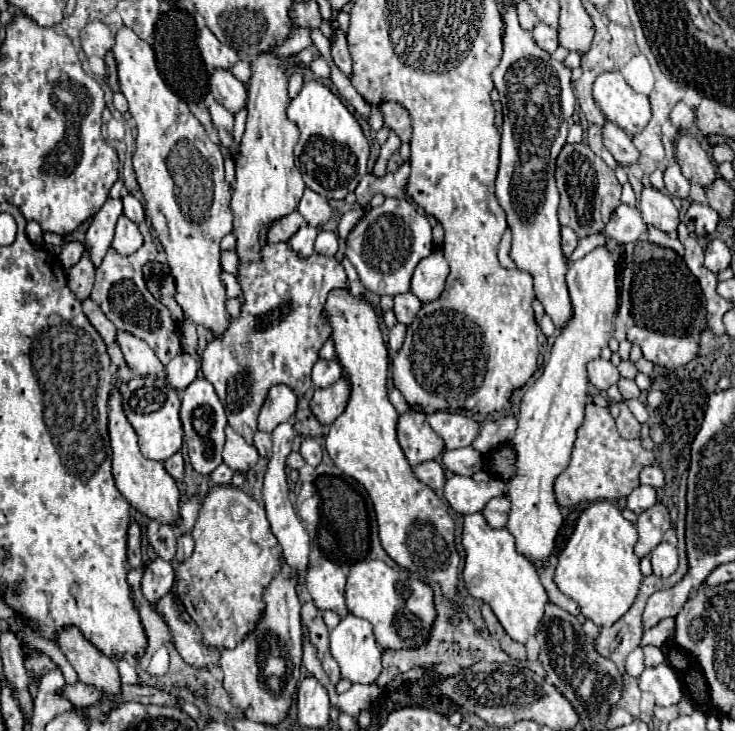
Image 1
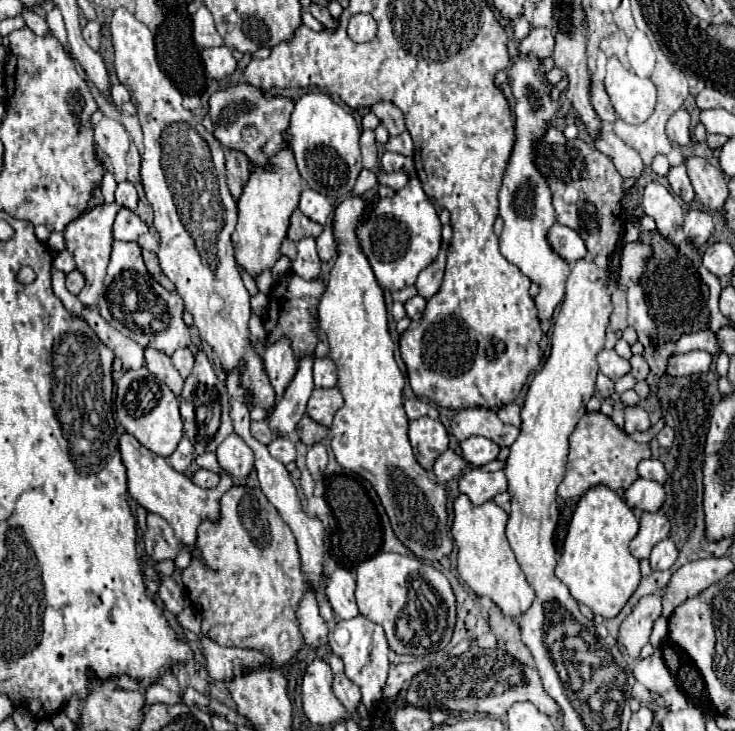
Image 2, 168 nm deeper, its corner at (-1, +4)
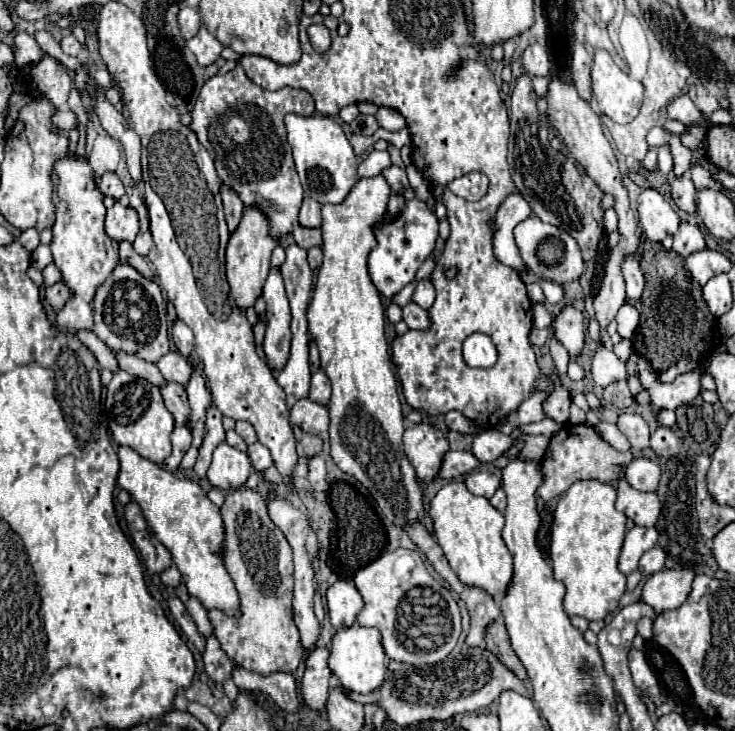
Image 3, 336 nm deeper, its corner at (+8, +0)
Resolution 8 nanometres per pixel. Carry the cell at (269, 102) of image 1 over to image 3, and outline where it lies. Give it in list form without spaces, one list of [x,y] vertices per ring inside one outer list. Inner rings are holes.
[[[246,209],[240,227],[230,235],[226,247],[226,277],[230,283],[230,295],[234,297],[238,309],[242,311],[254,307],[256,299],[262,295],[262,287],[270,271],[270,255],[272,249],[278,245],[278,241],[270,237],[268,229],[270,223],[266,221],[266,217],[262,217],[262,213],[258,213],[258,209]]]

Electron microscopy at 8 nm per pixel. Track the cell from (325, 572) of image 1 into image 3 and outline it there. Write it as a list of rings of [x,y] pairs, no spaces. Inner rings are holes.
[[[338,581],[326,593],[330,621],[336,629],[346,629],[356,623],[356,615],[364,607],[364,599],[352,581]]]

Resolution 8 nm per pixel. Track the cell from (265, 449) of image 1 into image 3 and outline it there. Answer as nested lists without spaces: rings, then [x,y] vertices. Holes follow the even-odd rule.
[[[236,421],[236,429],[234,429],[248,445],[250,443],[256,443],[258,441],[258,437],[256,437],[256,431],[254,431],[254,427],[248,423],[248,421]]]

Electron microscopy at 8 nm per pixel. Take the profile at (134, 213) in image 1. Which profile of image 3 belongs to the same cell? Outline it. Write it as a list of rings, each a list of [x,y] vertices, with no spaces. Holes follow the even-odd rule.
[[[104,173],[102,177],[100,177],[100,189],[102,189],[102,193],[104,195],[108,195],[108,197],[114,197],[114,199],[120,199],[122,195],[124,195],[124,185],[122,185],[122,181],[116,177],[116,173]]]

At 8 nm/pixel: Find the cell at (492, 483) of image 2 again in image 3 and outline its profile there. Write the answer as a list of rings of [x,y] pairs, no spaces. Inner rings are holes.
[[[474,471],[474,473],[466,475],[464,483],[466,483],[470,493],[490,499],[498,491],[498,487],[500,487],[500,477],[490,473],[490,471]]]

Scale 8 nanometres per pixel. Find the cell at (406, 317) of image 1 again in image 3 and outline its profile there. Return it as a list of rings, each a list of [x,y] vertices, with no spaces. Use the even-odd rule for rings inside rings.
[[[410,301],[404,307],[404,321],[410,329],[418,329],[418,331],[426,331],[430,329],[430,315],[426,309],[418,307],[414,301]]]

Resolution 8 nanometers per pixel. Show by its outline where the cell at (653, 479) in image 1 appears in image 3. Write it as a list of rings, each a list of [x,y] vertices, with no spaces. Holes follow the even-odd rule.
[[[638,457],[638,459],[632,459],[632,463],[626,467],[624,475],[626,475],[626,481],[634,489],[656,491],[658,481],[660,481],[660,467],[646,457]]]

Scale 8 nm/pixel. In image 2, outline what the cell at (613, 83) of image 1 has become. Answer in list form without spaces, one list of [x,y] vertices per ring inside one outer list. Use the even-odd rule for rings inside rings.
[[[615,57],[607,63],[605,89],[621,121],[637,125],[651,117],[655,107],[655,85],[627,71]]]

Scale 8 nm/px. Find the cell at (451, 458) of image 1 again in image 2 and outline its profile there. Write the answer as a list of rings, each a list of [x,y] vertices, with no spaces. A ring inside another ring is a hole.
[[[469,437],[461,443],[461,457],[471,467],[483,467],[495,461],[497,453],[499,453],[499,447],[485,437]]]

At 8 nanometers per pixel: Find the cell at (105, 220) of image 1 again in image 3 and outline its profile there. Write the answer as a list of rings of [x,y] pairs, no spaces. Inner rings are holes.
[[[70,153],[64,159],[54,163],[52,173],[54,199],[56,207],[56,223],[52,225],[52,241],[50,249],[54,255],[54,263],[62,273],[62,281],[70,287],[70,299],[58,311],[56,325],[66,333],[78,333],[82,329],[92,329],[92,299],[96,289],[106,281],[106,277],[118,265],[112,239],[104,231],[106,207],[104,195],[96,185],[96,175],[86,157]]]

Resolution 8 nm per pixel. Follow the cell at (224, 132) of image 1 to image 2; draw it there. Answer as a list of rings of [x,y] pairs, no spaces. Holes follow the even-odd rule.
[[[229,149],[225,151],[225,159],[227,159],[227,185],[229,191],[235,199],[239,199],[239,193],[249,177],[249,159],[245,153]]]

